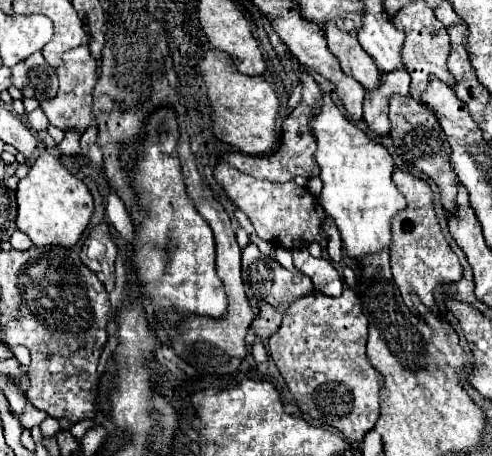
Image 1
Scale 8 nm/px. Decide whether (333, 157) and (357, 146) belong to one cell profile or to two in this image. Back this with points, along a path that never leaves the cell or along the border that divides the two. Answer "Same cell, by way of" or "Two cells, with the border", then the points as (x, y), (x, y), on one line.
Same cell, by way of (346, 149)

